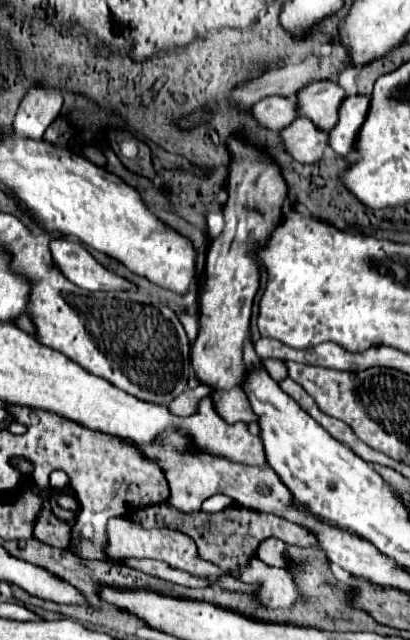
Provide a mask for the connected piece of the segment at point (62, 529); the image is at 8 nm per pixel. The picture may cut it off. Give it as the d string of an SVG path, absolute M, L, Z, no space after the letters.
M39 492L39 494L43 496L45 508L41 510L41 516L35 522L35 532L33 532L35 538L49 546L69 550L69 530L75 520L75 514L59 508L53 492Z

